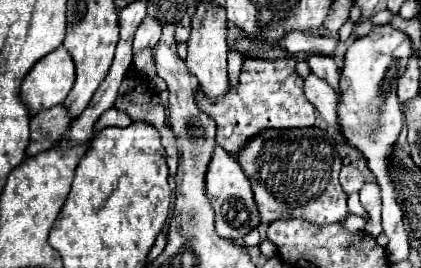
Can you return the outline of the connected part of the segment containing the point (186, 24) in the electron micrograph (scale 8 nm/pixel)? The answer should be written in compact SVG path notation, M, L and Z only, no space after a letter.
M184 16L178 24L176 24L176 42L186 42L190 36L190 16Z

